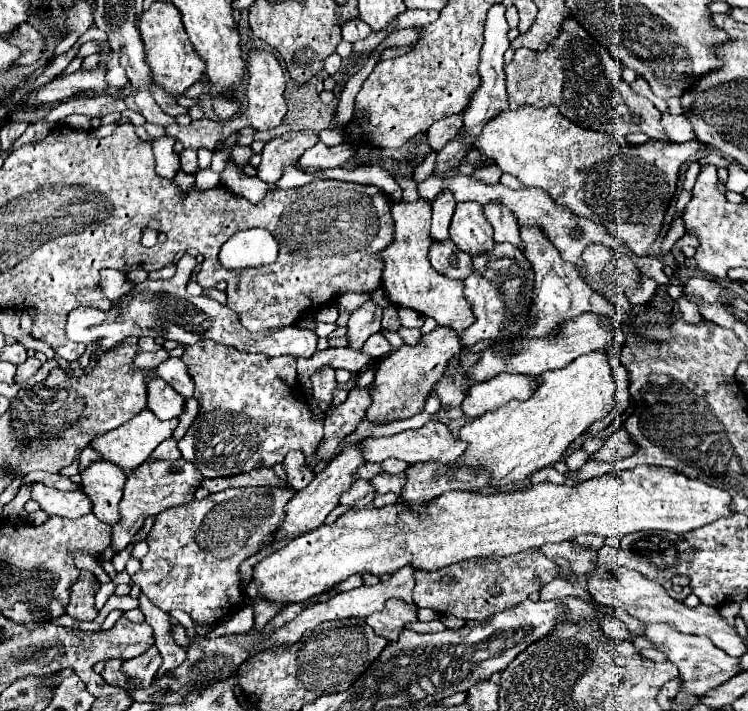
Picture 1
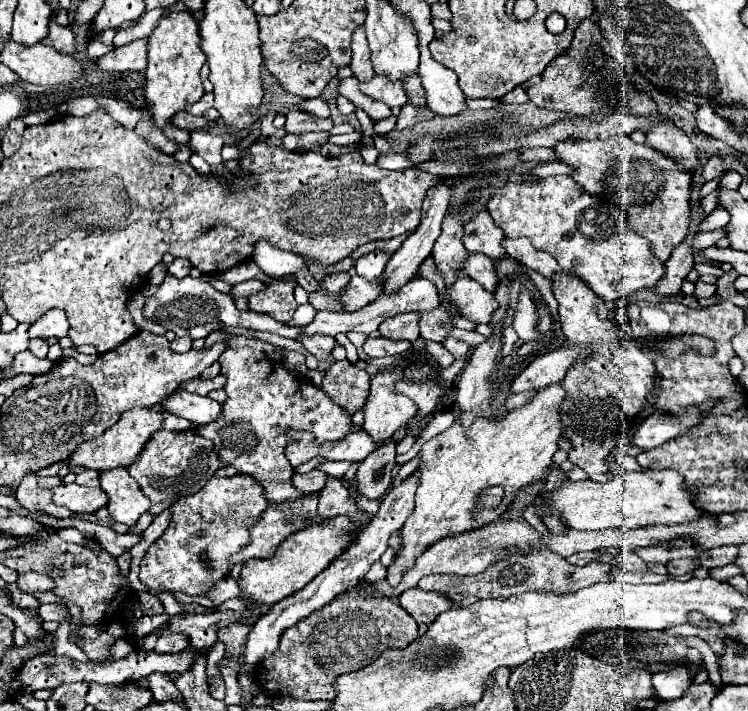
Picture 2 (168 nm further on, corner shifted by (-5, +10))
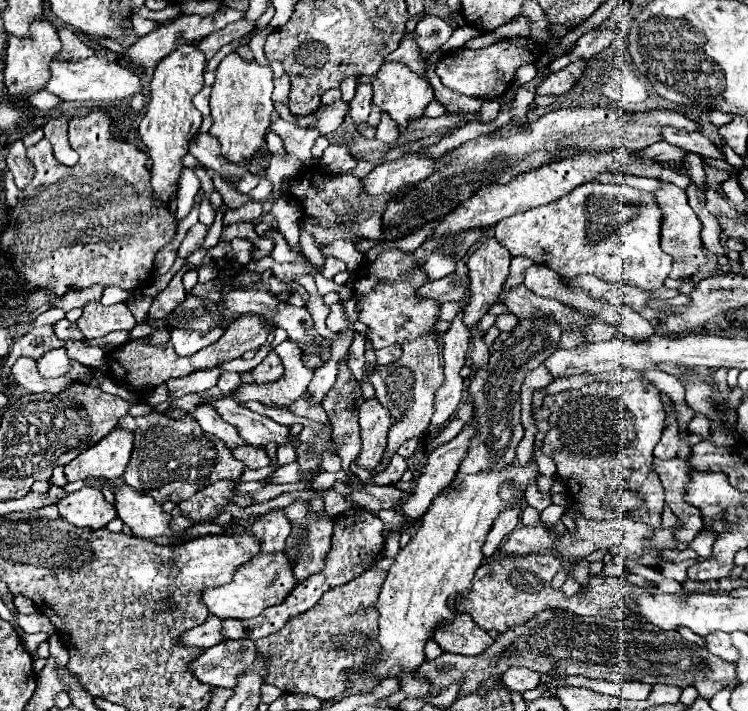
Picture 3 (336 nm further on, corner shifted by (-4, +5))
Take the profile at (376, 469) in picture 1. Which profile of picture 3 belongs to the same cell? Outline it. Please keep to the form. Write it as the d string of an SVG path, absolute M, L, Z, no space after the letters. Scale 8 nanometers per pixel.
M530 463L528 467L516 465L502 471L482 471L478 475L466 477L460 489L452 487L448 493L442 491L424 515L422 529L414 535L408 545L396 555L396 563L390 567L384 579L376 603L378 611L378 661L364 675L366 679L382 681L390 677L392 667L402 667L416 671L424 661L424 645L432 639L440 625L452 623L456 615L456 603L448 605L448 599L458 601L466 597L472 585L472 577L480 567L484 555L482 545L494 519L508 505L500 499L498 491L504 481L510 481L516 489L526 489L532 479L536 479L538 467Z

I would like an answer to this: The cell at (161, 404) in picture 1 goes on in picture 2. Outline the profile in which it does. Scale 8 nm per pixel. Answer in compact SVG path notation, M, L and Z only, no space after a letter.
M177 390L173 392L165 402L163 408L171 414L177 414L181 418L191 420L193 424L207 424L213 422L219 412L221 412L221 404L207 398L207 396L199 396L187 390Z

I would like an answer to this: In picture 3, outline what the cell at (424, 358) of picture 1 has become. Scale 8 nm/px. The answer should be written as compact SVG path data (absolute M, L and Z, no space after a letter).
M376 397L364 401L358 411L362 449L356 457L356 465L366 471L374 471L382 461L382 453L386 451L386 433L394 419L388 415L388 411L380 405Z

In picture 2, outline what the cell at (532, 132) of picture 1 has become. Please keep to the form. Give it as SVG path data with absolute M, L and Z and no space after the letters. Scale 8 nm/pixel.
M611 136L611 138L595 138L595 140L561 140L555 144L555 156L559 162L573 168L571 178L591 196L607 198L611 194L611 202L621 206L627 212L627 222L631 230L639 232L651 242L651 248L655 256L659 256L661 262L667 262L673 248L683 242L687 226L689 226L689 186L691 176L687 172L679 172L667 156L659 156L655 148L649 148L647 144L635 144L629 136Z

